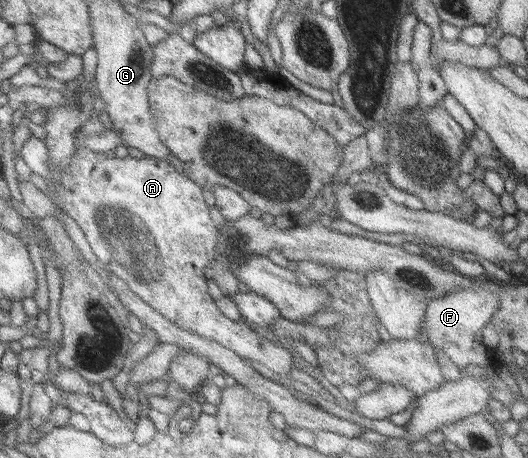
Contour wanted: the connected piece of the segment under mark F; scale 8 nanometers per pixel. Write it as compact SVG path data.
M455 289L449 295L429 300L425 306L423 331L428 344L447 355L447 359L462 372L467 365L487 369L489 352L480 342L481 329L499 308L499 297L483 289Z

